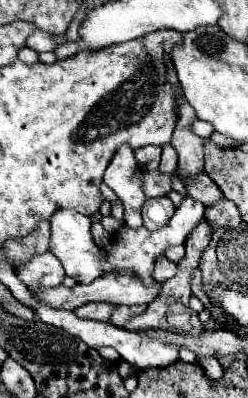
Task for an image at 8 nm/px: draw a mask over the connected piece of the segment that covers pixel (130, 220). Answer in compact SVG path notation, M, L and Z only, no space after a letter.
M120 146L112 162L104 172L104 182L114 190L114 194L124 204L124 223L126 226L142 226L140 208L146 200L142 192L142 170L134 158L130 146Z

